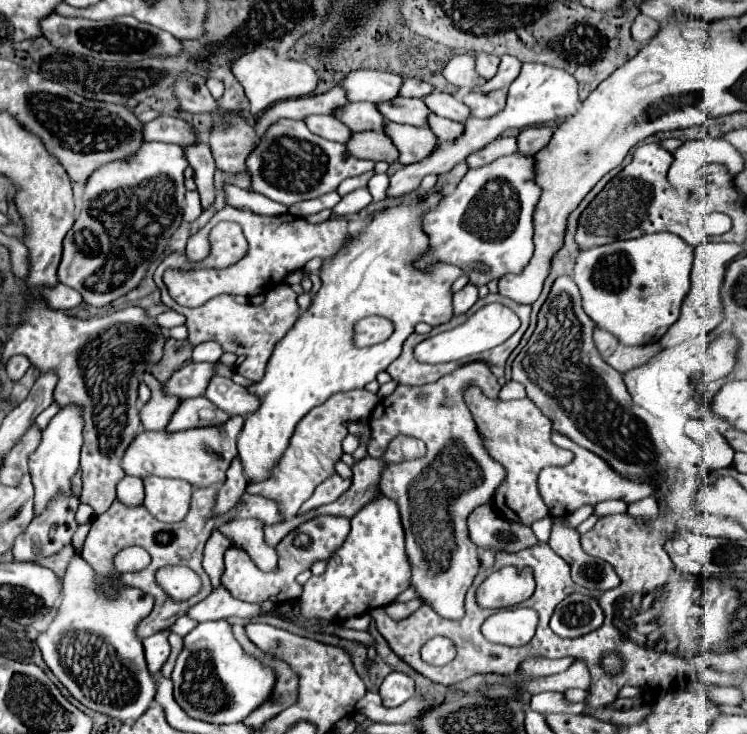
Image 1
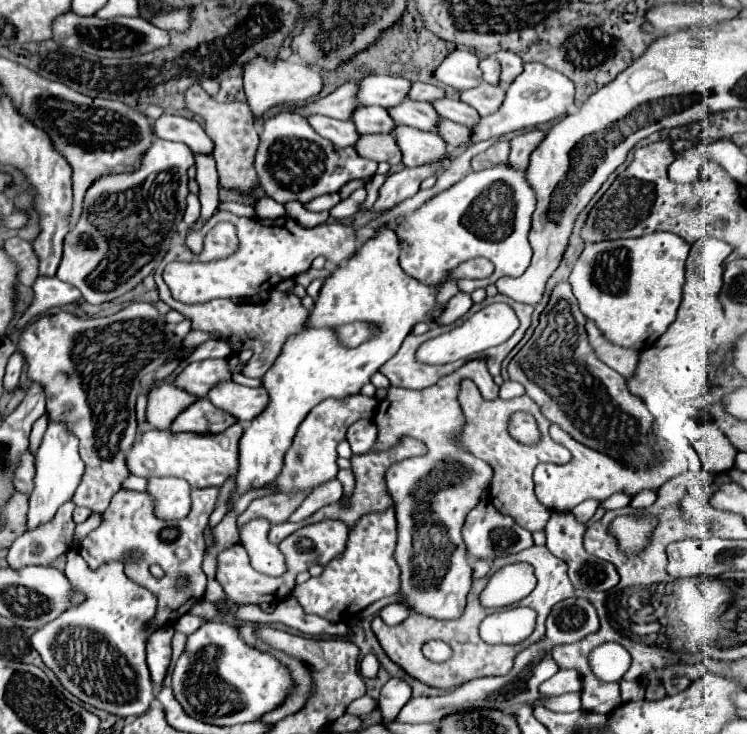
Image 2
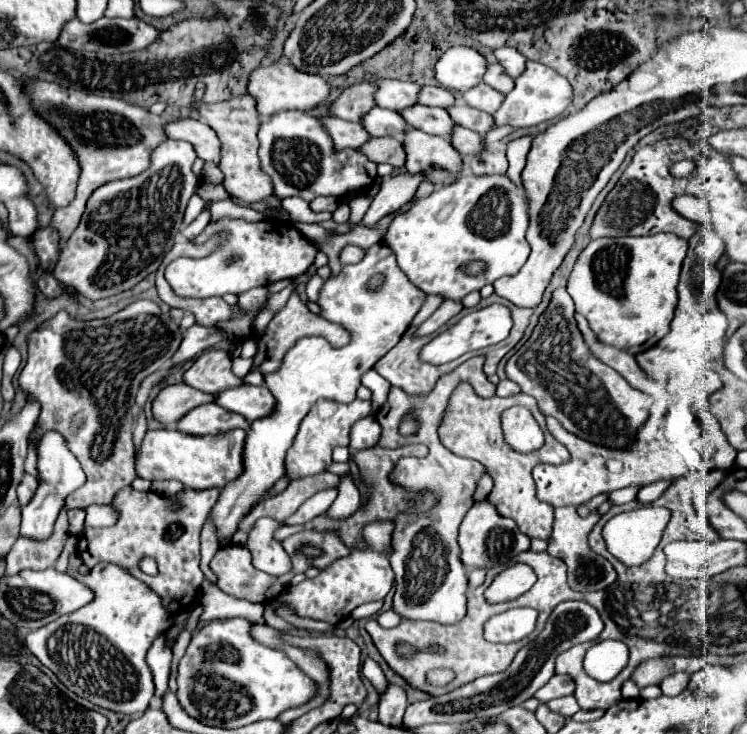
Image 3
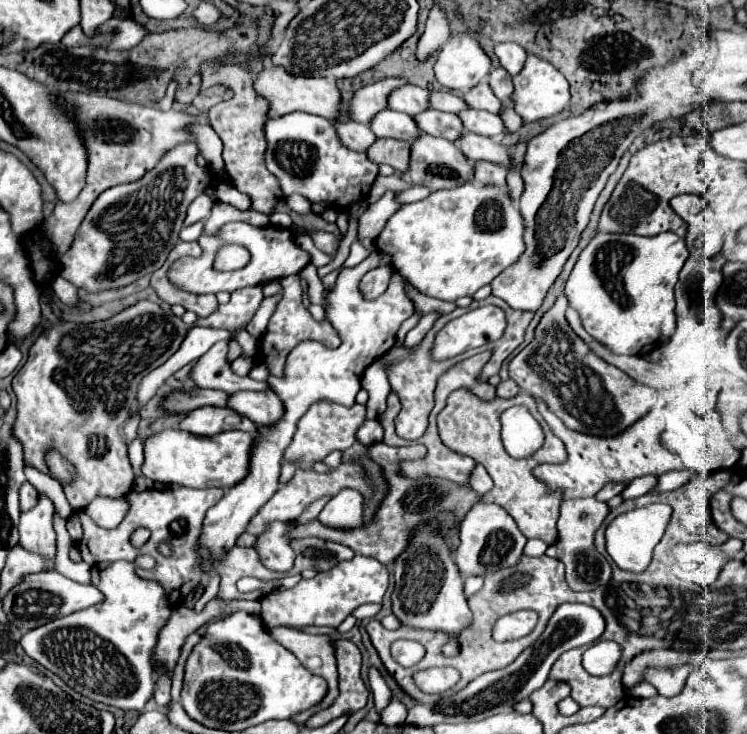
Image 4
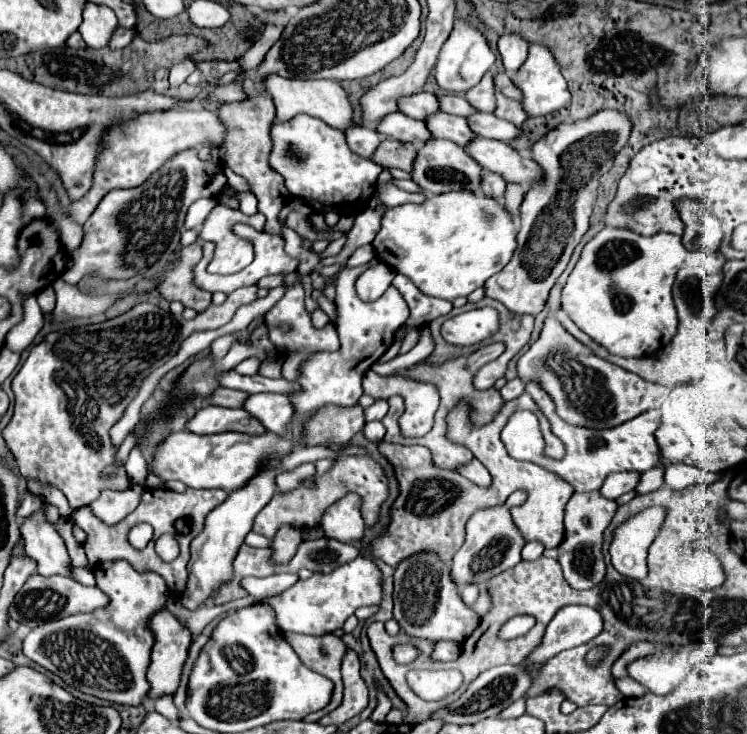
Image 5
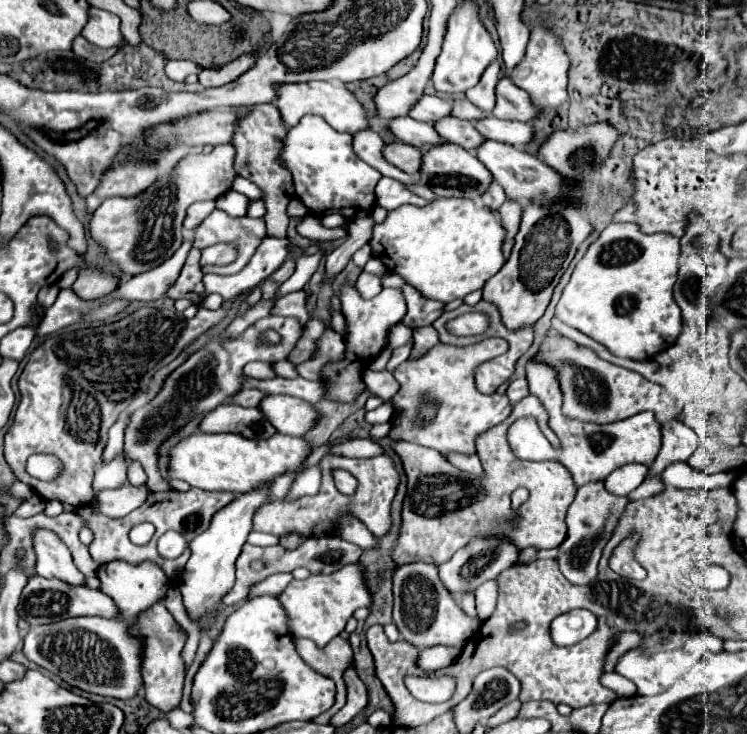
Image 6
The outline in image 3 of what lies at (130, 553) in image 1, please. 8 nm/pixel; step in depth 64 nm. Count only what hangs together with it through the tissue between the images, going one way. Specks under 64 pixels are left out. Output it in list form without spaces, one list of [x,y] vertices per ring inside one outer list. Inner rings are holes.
[[[76,552],[70,554],[68,574],[92,588],[94,600],[72,614],[64,614],[58,620],[32,630],[24,644],[68,690],[80,698],[112,712],[128,716],[142,714],[154,696],[146,652],[156,634],[170,628],[170,614],[162,608],[156,592],[118,564],[100,562],[86,574],[78,572],[80,566],[82,558]]]

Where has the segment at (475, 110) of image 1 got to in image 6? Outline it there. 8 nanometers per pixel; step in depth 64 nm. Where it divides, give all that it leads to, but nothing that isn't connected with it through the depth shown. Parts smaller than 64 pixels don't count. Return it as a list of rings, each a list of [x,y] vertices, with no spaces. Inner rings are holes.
[[[498,62],[490,64],[488,70],[482,74],[480,82],[466,92],[466,98],[468,98],[474,106],[478,106],[480,110],[484,110],[486,114],[490,114],[492,108],[494,108],[494,104],[496,104],[494,88],[496,88],[496,80],[498,80],[498,70],[500,70],[500,64],[498,64]]]

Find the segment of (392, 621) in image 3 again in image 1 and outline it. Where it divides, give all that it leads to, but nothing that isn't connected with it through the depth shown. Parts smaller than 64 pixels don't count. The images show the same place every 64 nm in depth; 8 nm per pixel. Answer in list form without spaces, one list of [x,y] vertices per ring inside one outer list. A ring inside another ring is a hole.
[[[414,598],[410,602],[394,602],[394,604],[388,604],[386,606],[386,612],[392,616],[392,618],[406,618],[410,616],[416,608],[420,608],[424,602],[422,598]]]

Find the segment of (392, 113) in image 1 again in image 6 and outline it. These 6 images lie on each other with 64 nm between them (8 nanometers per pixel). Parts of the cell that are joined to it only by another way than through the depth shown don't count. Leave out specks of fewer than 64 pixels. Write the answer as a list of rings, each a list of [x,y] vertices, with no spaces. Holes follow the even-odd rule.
[[[444,116],[444,118],[436,120],[434,126],[436,126],[436,132],[444,140],[454,142],[454,144],[462,146],[464,150],[474,150],[484,140],[470,120],[460,120],[460,118],[454,118],[454,116]]]

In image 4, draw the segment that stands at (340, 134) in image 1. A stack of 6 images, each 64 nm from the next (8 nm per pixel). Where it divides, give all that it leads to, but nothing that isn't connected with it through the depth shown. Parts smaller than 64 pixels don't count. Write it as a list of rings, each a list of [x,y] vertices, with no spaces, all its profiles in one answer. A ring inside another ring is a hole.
[[[346,120],[346,122],[336,122],[334,126],[336,126],[340,142],[350,150],[366,152],[366,148],[376,140],[372,130],[366,124],[360,124],[360,122]]]

